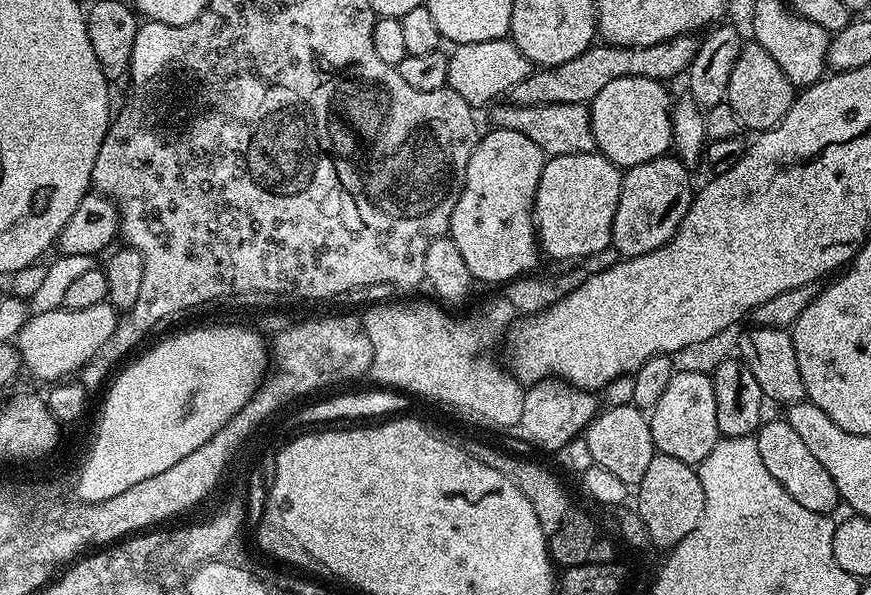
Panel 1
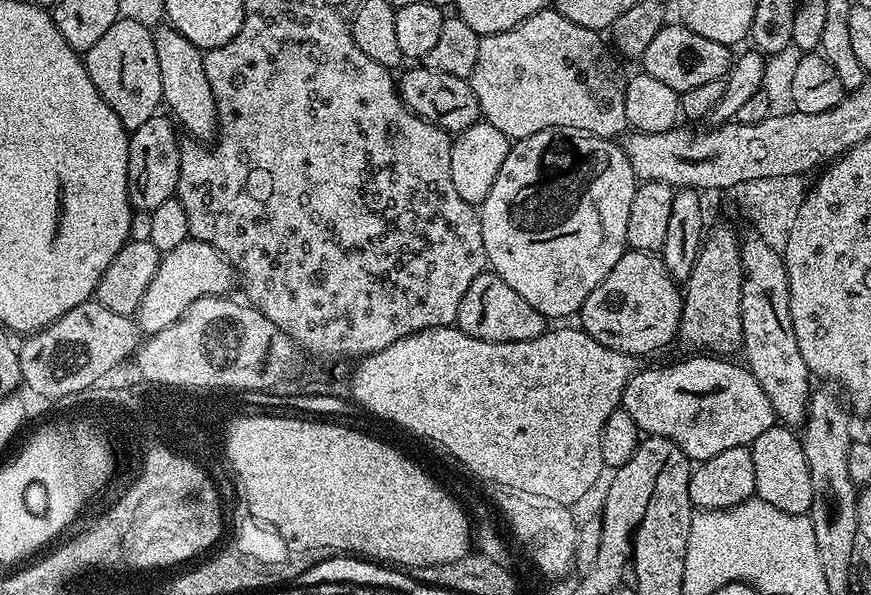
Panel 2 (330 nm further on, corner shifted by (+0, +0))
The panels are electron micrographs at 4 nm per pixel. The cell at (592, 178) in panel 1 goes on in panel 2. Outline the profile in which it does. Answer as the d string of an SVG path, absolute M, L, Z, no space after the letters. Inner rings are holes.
M551 128L550 130L538 130L538 134L530 134L530 138L522 138L515 141L509 147L506 154L506 162L502 162L502 170L498 170L498 178L494 178L494 186L490 186L490 194L486 194L484 203L479 205L480 225L482 226L482 246L488 255L491 271L496 272L515 292L526 298L538 314L545 318L552 316L575 317L580 307L590 298L590 294L614 270L618 258L628 248L626 238L626 226L630 222L630 202L634 202L634 194L638 187L638 181L630 162L626 158L623 147L619 143L603 136L591 136L588 132L574 132L566 128Z

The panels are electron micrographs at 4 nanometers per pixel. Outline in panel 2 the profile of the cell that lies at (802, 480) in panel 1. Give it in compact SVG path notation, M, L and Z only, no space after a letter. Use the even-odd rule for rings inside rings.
M777 426L766 430L766 434L758 434L750 447L758 499L770 502L770 506L778 506L778 510L786 510L786 514L807 514L812 508L814 486L810 482L810 466L806 462L801 437L791 427Z

